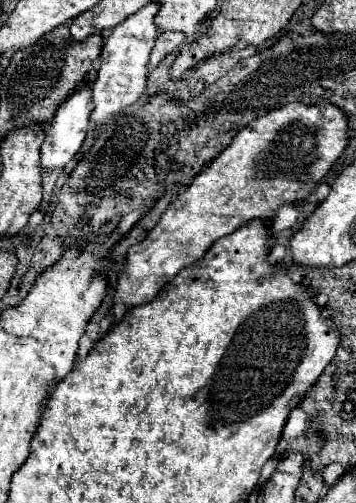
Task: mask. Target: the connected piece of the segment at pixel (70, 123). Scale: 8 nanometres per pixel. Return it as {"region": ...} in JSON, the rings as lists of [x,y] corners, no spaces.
{"region":[[[87,85],[79,87],[61,109],[57,109],[57,117],[53,117],[53,129],[45,133],[45,141],[41,145],[41,171],[53,171],[65,167],[81,149],[81,143],[87,135],[89,127],[89,109],[93,103],[89,101]]]}

